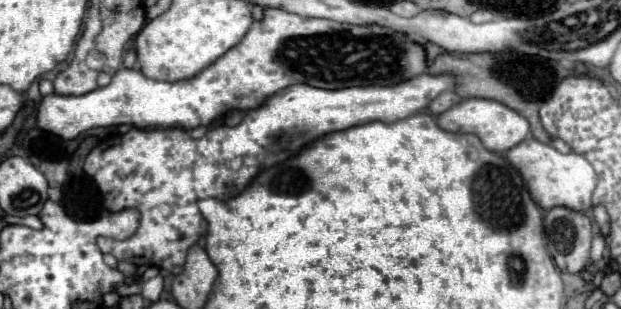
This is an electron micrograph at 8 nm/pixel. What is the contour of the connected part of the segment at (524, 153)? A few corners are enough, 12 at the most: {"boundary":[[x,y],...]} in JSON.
{"boundary":[[532,137],[506,153],[542,209],[592,209],[596,173]]}

